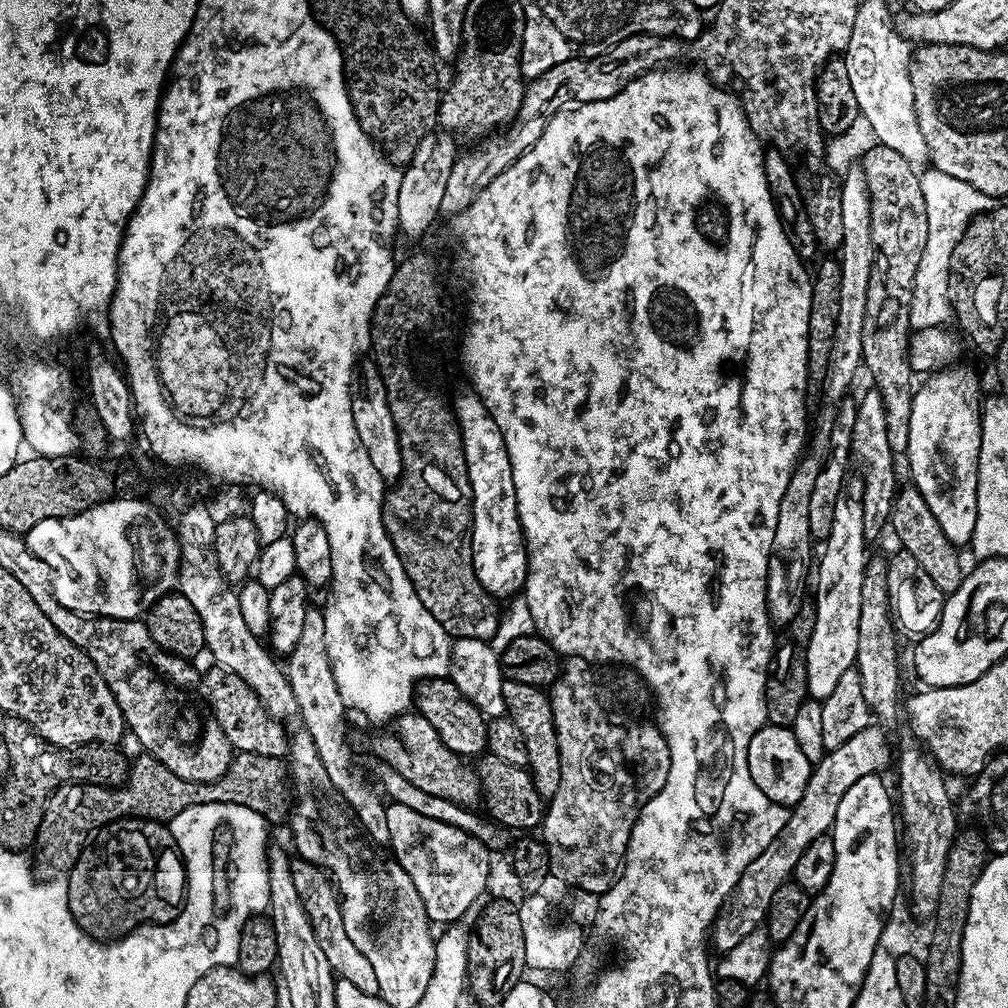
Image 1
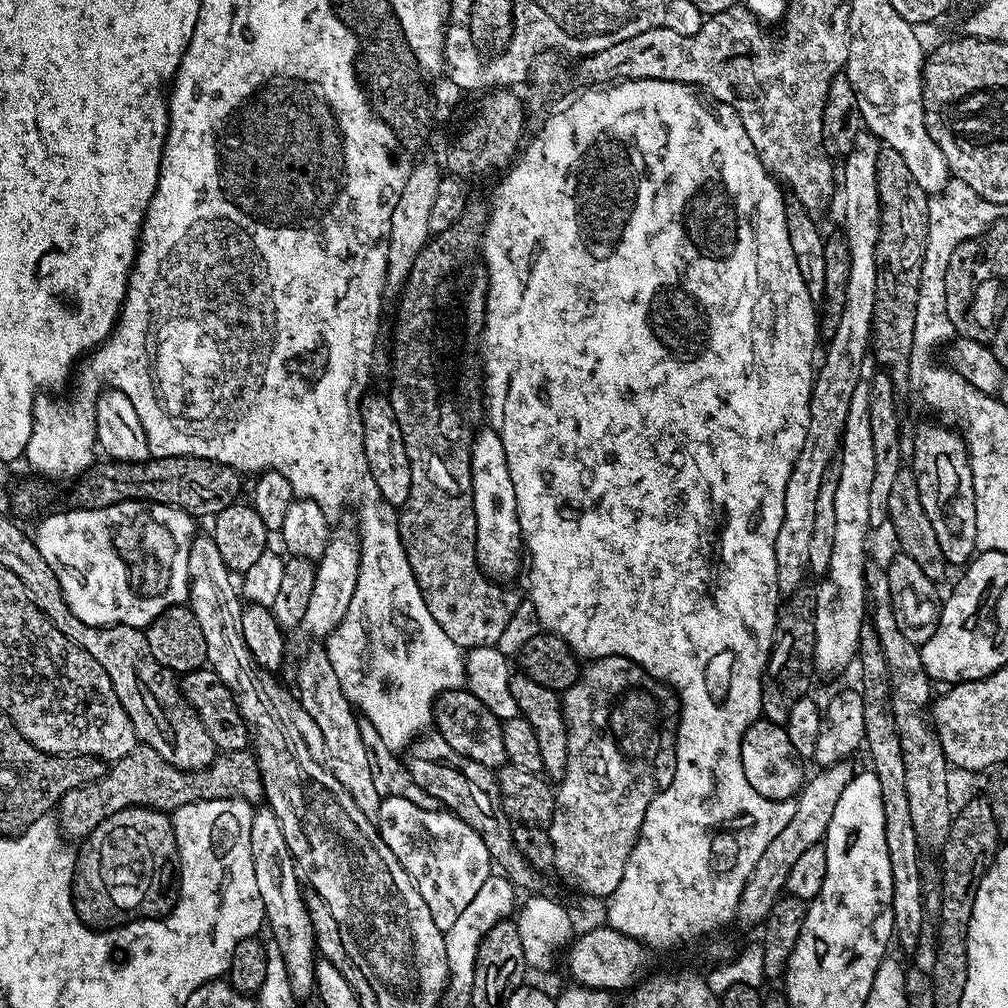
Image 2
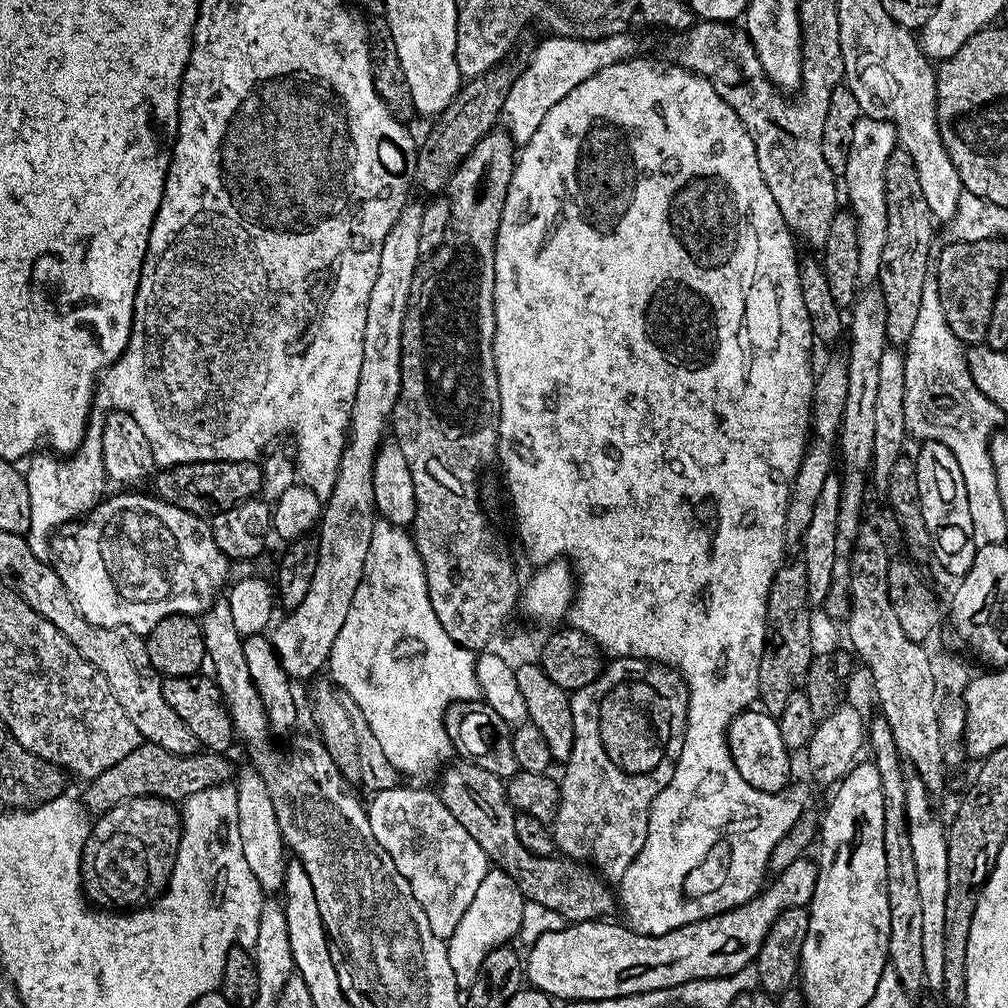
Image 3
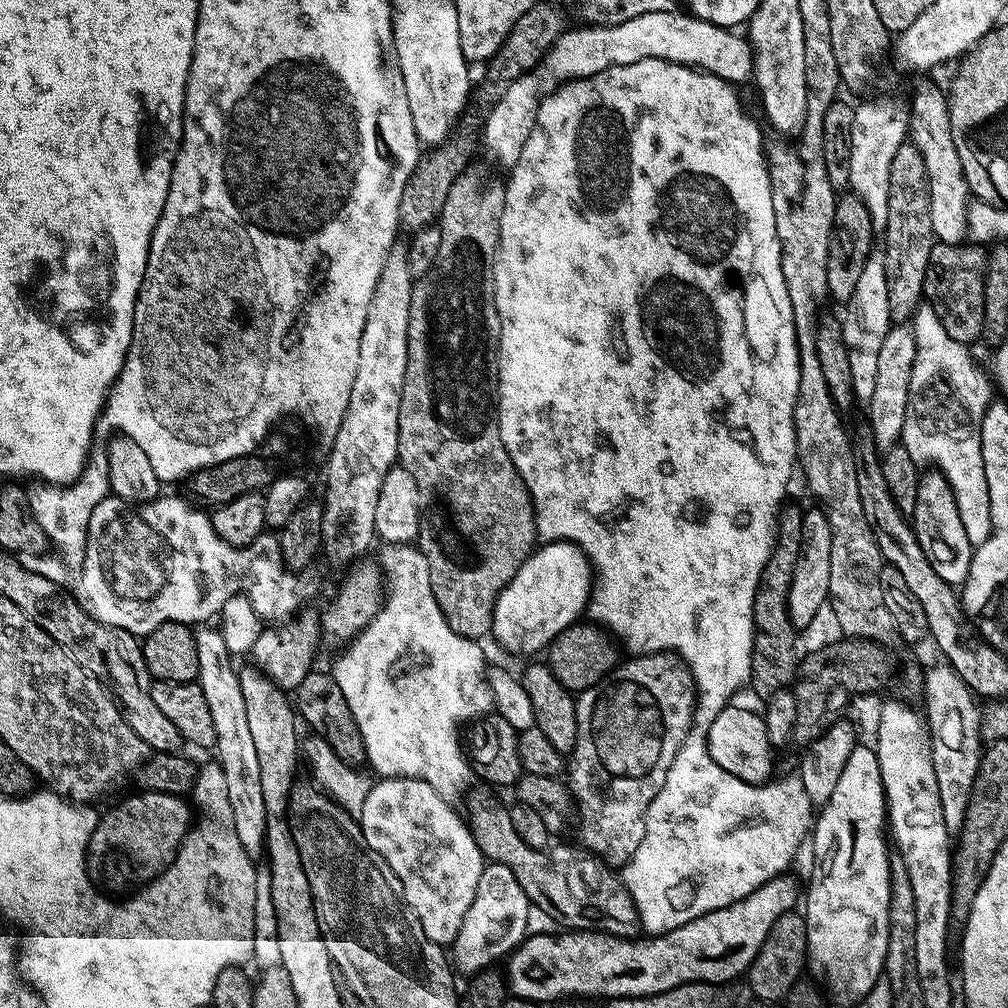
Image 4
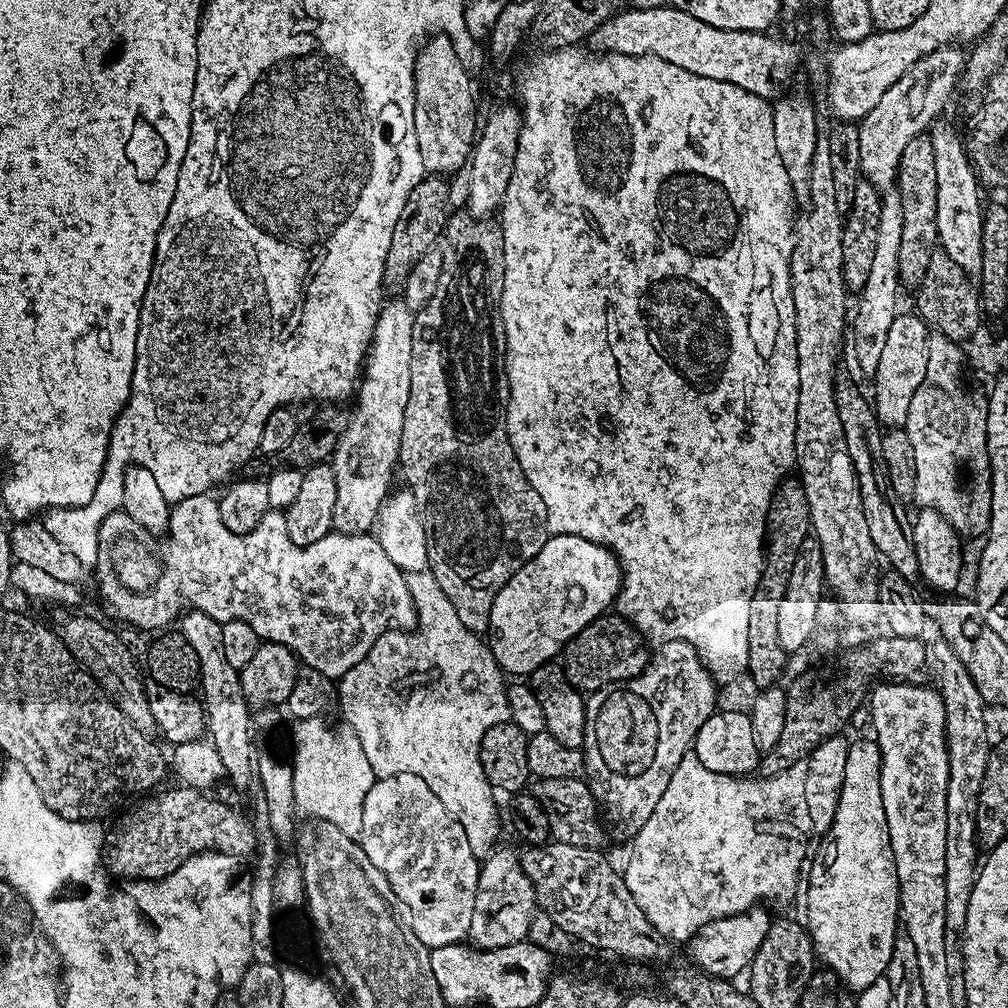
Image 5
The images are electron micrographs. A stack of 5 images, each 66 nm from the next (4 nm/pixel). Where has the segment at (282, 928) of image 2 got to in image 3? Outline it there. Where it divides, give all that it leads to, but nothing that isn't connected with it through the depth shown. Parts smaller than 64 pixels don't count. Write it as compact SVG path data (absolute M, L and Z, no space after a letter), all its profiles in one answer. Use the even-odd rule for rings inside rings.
M246 766L241 772L239 769L235 773L234 783L238 794L238 835L242 838L242 854L264 893L279 893L284 886L284 871L288 860L284 856L286 845L280 833L278 818L274 814L274 802L270 802L270 790L252 766Z

